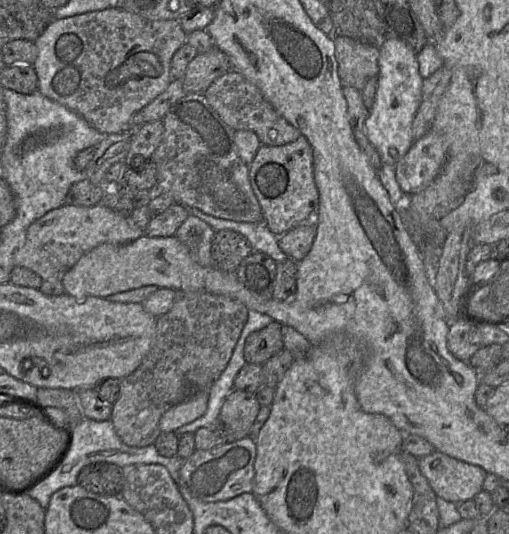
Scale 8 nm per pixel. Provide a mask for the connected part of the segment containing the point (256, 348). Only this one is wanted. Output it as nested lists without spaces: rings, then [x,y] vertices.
[[[273,320],[266,327],[248,335],[244,358],[247,363],[263,365],[283,348],[282,324]]]

